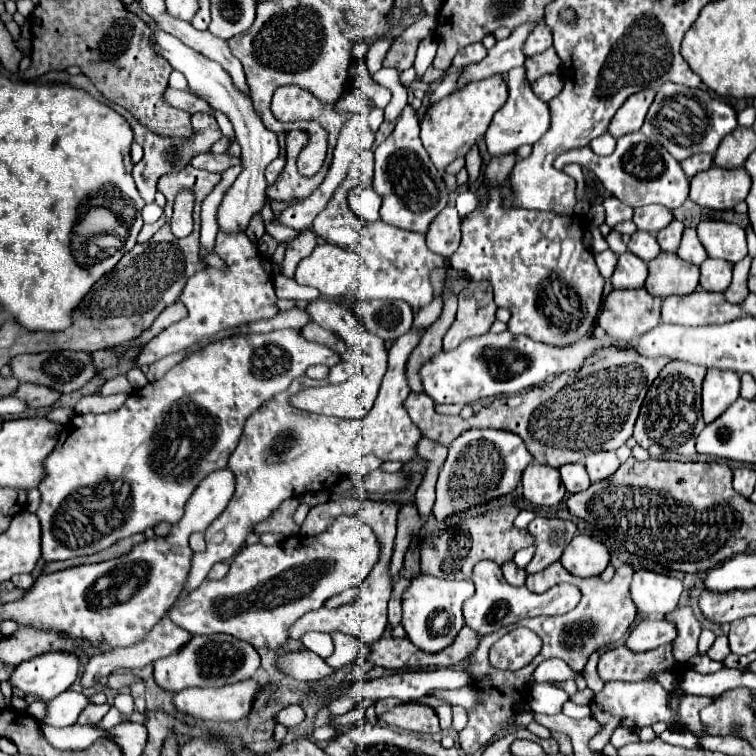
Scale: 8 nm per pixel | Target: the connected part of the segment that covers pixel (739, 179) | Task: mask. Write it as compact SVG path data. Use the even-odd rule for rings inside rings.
M711 167L703 173L697 173L693 179L691 179L691 193L689 193L689 199L695 201L697 205L705 207L705 209L715 209L715 211L727 211L727 209L733 209L737 203L741 203L747 193L751 189L751 177L747 173L745 167L739 167L739 169L719 169L719 167Z

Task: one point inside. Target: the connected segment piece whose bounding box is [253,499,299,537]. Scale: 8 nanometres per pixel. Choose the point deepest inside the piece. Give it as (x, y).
(281, 521)

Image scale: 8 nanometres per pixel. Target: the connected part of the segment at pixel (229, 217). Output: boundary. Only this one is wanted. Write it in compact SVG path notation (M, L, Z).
M155 27L155 33L153 33L153 49L159 55L163 55L173 65L173 69L181 71L187 77L189 89L195 95L205 99L213 109L227 115L227 119L233 125L235 141L241 147L243 173L227 189L227 193L225 193L225 197L223 197L223 201L217 209L217 225L219 225L219 231L223 231L223 233L243 233L249 227L251 217L257 215L265 205L267 181L265 181L263 171L279 155L277 135L263 125L259 113L253 109L253 101L233 85L229 73L225 73L225 69L221 69L221 65L217 65L215 61L203 57L201 53L189 49L187 45L181 45L181 41L177 37L171 37L169 33L165 33L157 27Z

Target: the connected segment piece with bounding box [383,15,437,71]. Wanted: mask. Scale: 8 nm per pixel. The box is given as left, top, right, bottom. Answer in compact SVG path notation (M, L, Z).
M421 17L417 19L411 27L407 27L405 31L401 31L397 37L395 37L395 43L391 45L385 61L383 61L383 67L395 67L397 71L403 71L403 69L409 69L413 67L413 61L415 61L415 51L417 51L417 45L435 31L435 17Z

